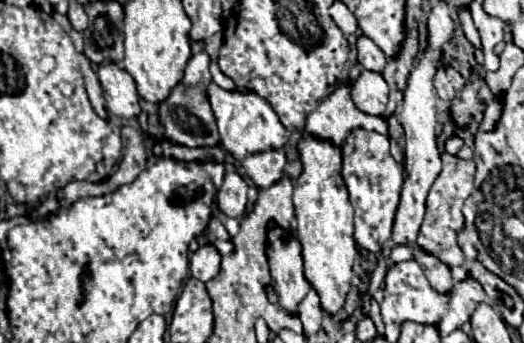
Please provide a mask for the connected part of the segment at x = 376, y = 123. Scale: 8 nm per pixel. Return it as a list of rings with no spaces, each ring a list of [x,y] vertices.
[[[351,82],[335,86],[335,90],[313,112],[313,120],[305,120],[305,132],[331,142],[341,142],[355,128],[389,134],[387,120],[383,116],[367,116],[355,110],[351,102]]]

